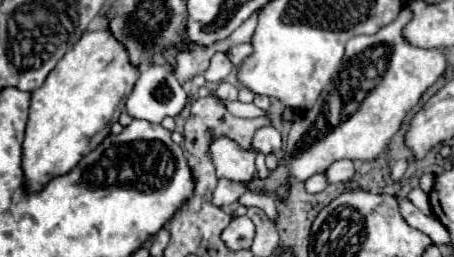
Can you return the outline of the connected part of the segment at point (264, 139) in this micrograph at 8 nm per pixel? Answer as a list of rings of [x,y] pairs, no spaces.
[[[264,126],[260,128],[254,138],[252,138],[252,150],[258,154],[276,154],[282,148],[282,140],[280,140],[280,132],[272,126]]]

